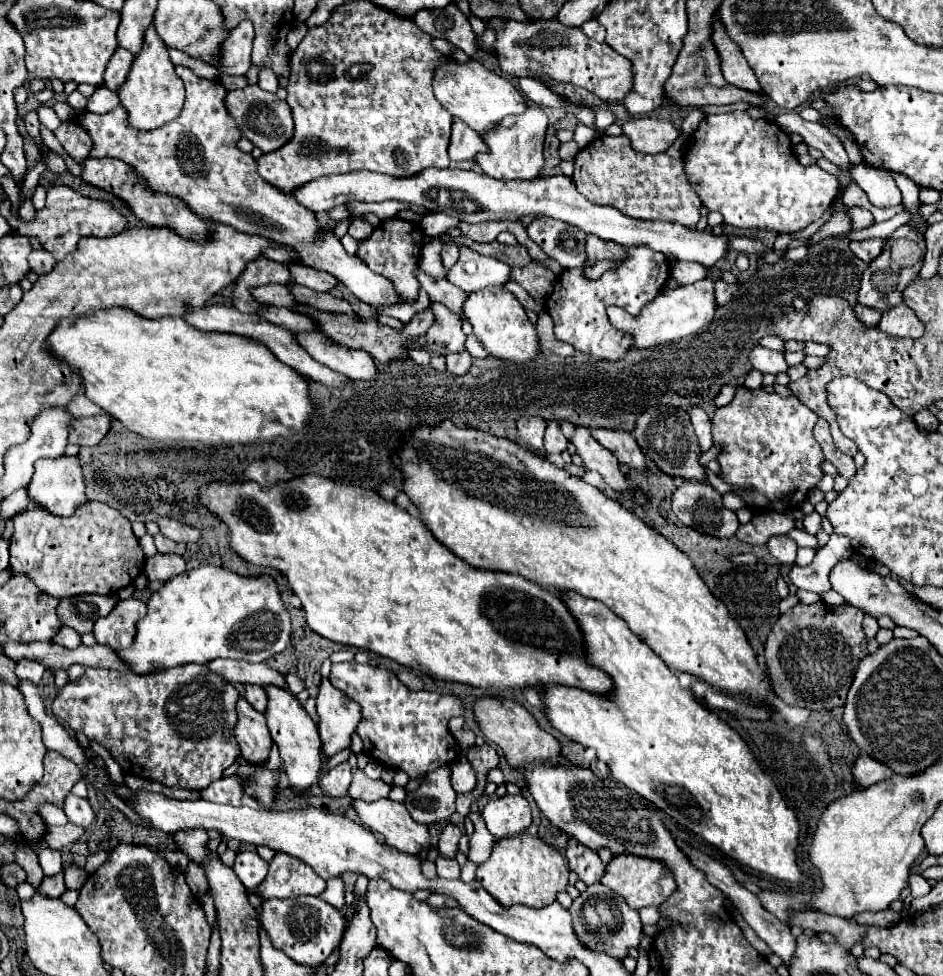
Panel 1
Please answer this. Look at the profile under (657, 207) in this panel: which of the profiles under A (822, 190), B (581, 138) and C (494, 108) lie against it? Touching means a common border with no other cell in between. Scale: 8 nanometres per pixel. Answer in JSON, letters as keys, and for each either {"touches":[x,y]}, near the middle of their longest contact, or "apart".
{"A":{"touches":[690,182]},"B":{"touches":[589,143]},"C":"apart"}

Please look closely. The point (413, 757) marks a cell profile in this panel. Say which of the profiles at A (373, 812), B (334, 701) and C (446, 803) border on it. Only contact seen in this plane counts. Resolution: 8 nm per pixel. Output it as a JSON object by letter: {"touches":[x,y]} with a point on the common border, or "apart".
{"A":"apart","B":{"touches":[351,698]},"C":{"touches":[438,766]}}

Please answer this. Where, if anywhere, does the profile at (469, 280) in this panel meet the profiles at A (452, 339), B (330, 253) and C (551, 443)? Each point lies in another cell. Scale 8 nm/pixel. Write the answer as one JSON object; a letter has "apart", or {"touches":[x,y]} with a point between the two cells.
{"A":"apart","B":"apart","C":"apart"}

